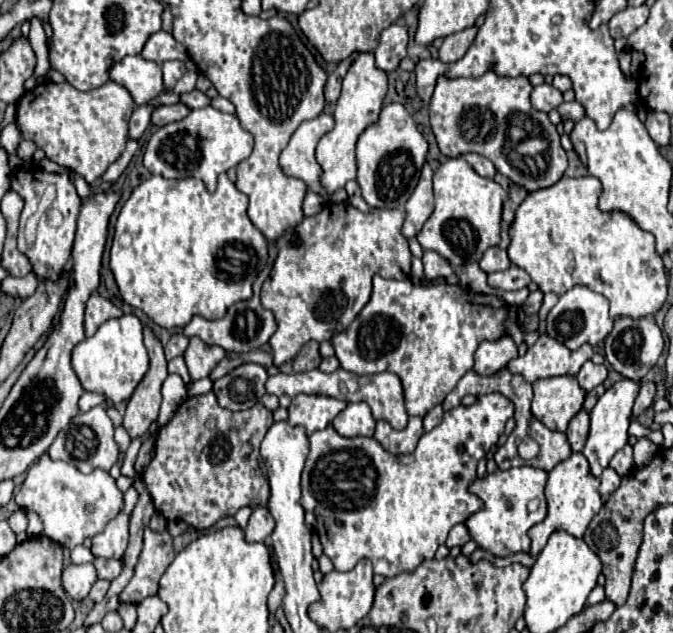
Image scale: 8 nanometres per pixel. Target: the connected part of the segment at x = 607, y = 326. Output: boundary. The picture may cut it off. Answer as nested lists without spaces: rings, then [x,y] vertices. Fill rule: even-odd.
[[[577,285],[559,297],[557,305],[547,313],[545,327],[547,327],[547,335],[563,343],[567,349],[575,351],[583,343],[589,343],[589,345],[601,343],[613,329],[613,317],[609,315],[609,303],[603,295],[591,291],[589,287]]]

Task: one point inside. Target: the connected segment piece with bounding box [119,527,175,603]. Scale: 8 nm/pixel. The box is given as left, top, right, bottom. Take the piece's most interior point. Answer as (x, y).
(157, 553)

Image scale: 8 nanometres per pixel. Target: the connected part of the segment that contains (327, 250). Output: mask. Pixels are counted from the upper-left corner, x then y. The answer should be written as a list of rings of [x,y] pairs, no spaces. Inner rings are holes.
[[[325,203],[317,215],[305,217],[297,225],[295,231],[299,233],[303,245],[293,247],[283,243],[279,247],[279,255],[261,289],[261,303],[265,309],[273,311],[279,325],[275,335],[269,339],[273,349],[273,363],[277,367],[295,359],[295,355],[299,355],[303,349],[303,343],[309,343],[311,339],[317,343],[329,341],[339,331],[345,331],[355,315],[359,315],[359,311],[369,303],[373,291],[371,279],[375,273],[385,279],[409,279],[411,251],[407,247],[407,239],[401,235],[401,225],[403,211],[399,209],[371,209],[369,213],[363,213],[351,203]]]

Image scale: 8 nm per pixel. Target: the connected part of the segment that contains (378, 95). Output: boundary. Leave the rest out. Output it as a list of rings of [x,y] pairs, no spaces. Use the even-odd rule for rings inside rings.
[[[359,53],[357,59],[351,63],[347,75],[343,77],[343,91],[335,107],[335,127],[331,133],[323,135],[317,145],[317,163],[323,169],[323,197],[329,199],[333,191],[341,189],[349,179],[355,179],[357,175],[357,159],[355,159],[355,143],[359,141],[359,135],[379,119],[379,111],[383,107],[383,99],[387,95],[387,73],[375,67],[373,53]]]

